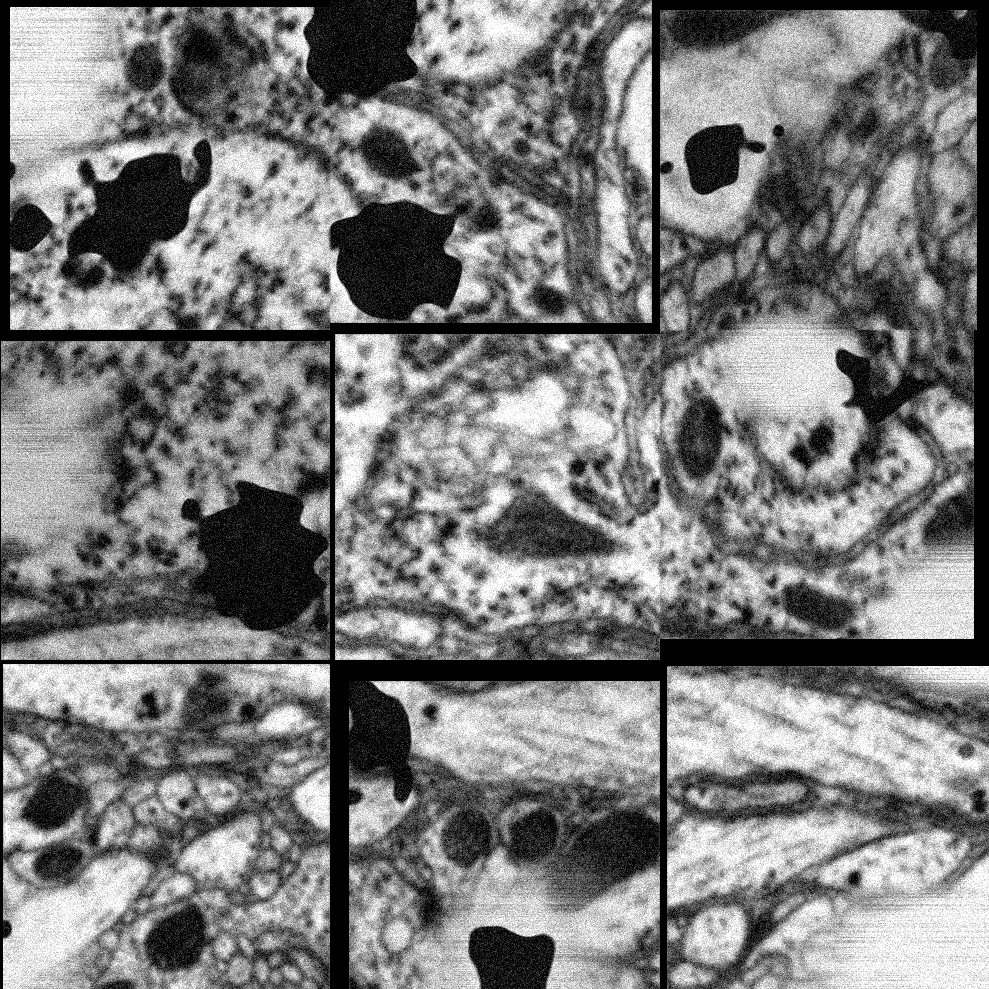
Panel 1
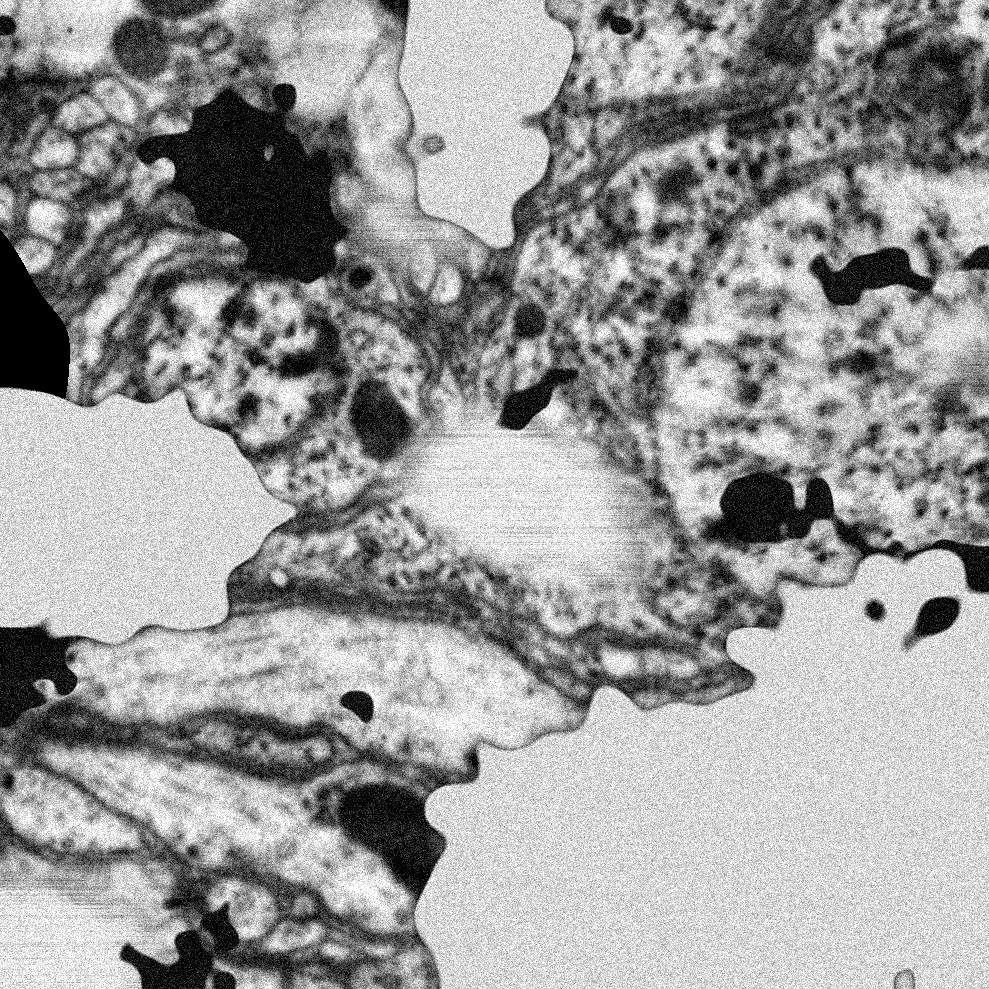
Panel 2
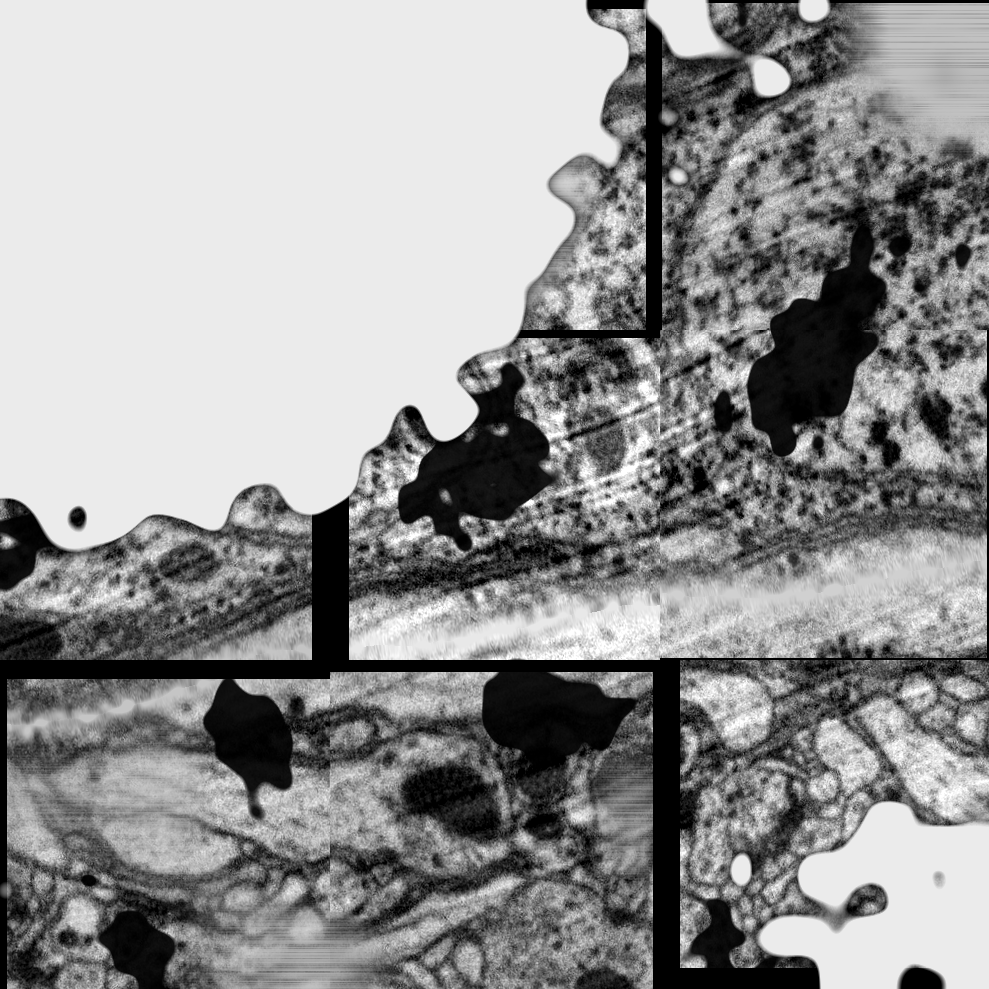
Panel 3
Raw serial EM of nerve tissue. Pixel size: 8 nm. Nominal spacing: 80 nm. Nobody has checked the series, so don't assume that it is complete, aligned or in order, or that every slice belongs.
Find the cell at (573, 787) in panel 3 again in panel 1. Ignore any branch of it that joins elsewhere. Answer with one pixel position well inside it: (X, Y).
(500, 872)

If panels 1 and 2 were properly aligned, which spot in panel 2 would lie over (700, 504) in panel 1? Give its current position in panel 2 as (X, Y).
(371, 474)

